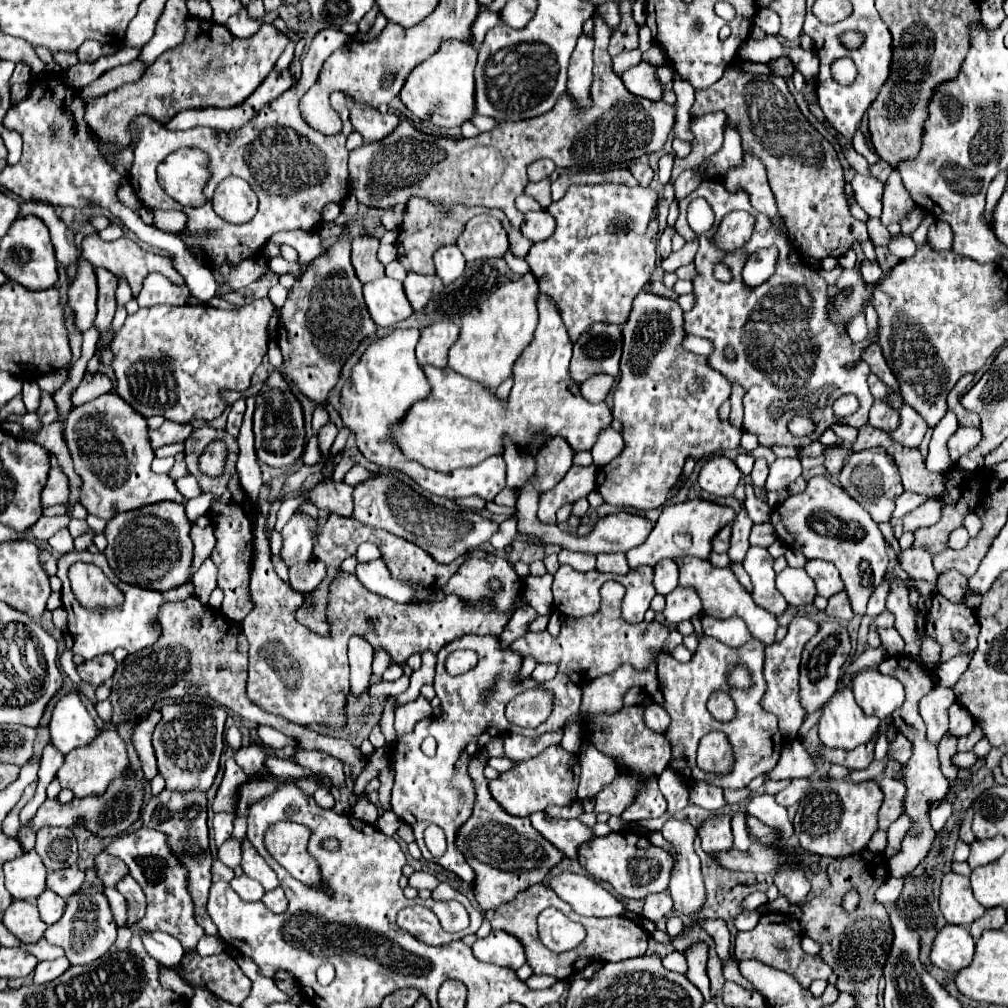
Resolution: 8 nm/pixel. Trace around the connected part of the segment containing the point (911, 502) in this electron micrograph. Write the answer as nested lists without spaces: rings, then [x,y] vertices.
[[[904,491],[898,501],[896,501],[896,509],[894,509],[894,517],[902,519],[906,513],[914,511],[916,507],[920,507],[922,503],[926,503],[928,497],[926,495],[920,495],[920,493],[912,493],[912,491]]]

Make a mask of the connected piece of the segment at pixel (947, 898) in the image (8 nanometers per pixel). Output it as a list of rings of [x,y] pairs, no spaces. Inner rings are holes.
[[[948,873],[942,879],[940,909],[950,925],[962,927],[968,927],[970,923],[984,915],[982,905],[978,905],[978,901],[972,895],[970,879],[956,873]]]

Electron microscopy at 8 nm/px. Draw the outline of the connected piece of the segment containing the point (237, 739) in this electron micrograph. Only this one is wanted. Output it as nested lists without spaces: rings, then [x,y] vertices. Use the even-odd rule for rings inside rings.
[[[232,726],[225,732],[225,739],[229,746],[234,750],[234,753],[242,746],[242,735],[237,726]]]

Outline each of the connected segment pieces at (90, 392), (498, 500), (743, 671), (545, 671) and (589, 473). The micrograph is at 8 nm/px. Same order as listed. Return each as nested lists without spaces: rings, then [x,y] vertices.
[[[86,373],[82,383],[74,389],[70,401],[76,407],[76,405],[82,405],[82,403],[88,403],[88,401],[96,399],[98,395],[108,393],[110,389],[112,389],[112,383],[110,383],[110,379],[106,375],[102,375],[102,373],[94,373],[94,375]]]
[[[505,487],[494,499],[494,502],[500,506],[515,507],[517,491]]]
[[[737,666],[734,668],[734,673],[730,673],[730,683],[732,683],[732,687],[738,687],[738,685],[752,685],[750,672],[747,667]]]
[[[538,663],[538,667],[534,669],[534,679],[536,681],[540,681],[540,683],[544,683],[544,681],[548,681],[548,679],[552,679],[554,675],[558,673],[558,667],[554,665],[554,663]]]
[[[572,465],[572,469],[566,473],[566,477],[552,489],[542,495],[542,503],[538,509],[538,519],[542,523],[556,523],[556,511],[566,505],[574,503],[578,497],[586,497],[596,487],[596,471],[598,467],[578,467]]]

